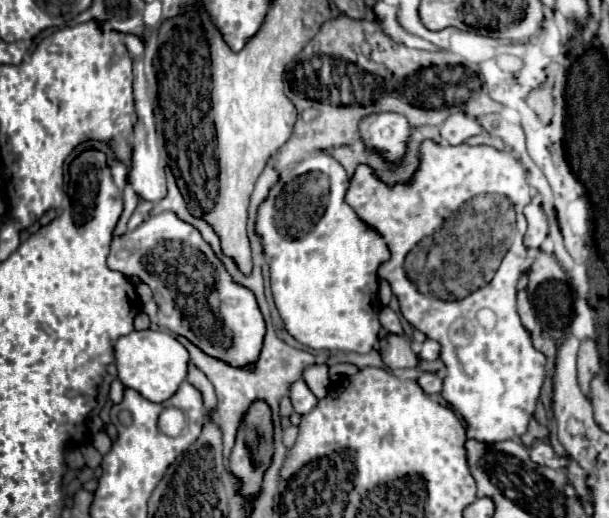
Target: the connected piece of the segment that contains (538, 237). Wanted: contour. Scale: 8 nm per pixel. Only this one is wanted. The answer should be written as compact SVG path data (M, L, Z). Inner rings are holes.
M533 202L525 208L523 214L525 214L525 220L529 224L527 234L525 234L525 246L527 248L539 248L547 236L547 230L549 230L547 216L545 216L545 212L541 212L541 206L537 206Z

